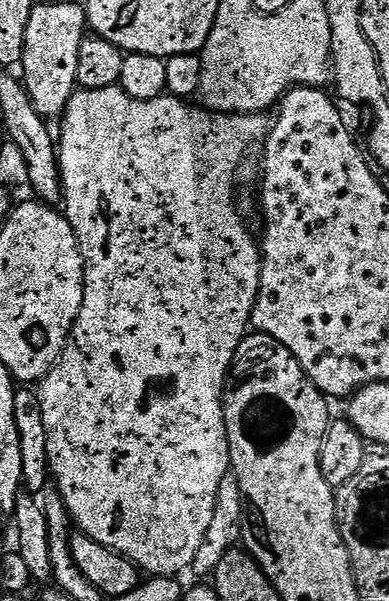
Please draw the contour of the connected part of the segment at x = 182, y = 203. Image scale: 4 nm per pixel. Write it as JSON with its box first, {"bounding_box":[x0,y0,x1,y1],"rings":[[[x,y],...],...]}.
{"bounding_box":[38,85,270,565],"rings":[[[111,85],[111,86],[110,86],[110,87],[102,87],[102,88],[101,88],[101,89],[82,89],[82,88],[77,88],[77,90],[76,90],[76,92],[75,92],[75,93],[73,93],[73,95],[72,95],[72,97],[71,97],[71,99],[69,99],[69,101],[68,101],[68,105],[67,105],[67,107],[66,107],[66,108],[65,108],[65,109],[64,109],[64,111],[63,111],[63,114],[62,114],[62,120],[61,120],[61,121],[60,121],[60,122],[59,122],[59,124],[60,124],[60,123],[61,123],[61,125],[60,125],[60,133],[59,133],[59,129],[58,129],[58,156],[59,156],[59,158],[60,158],[60,175],[61,175],[61,178],[62,178],[62,184],[63,184],[63,187],[64,187],[64,199],[63,199],[63,204],[64,204],[64,205],[65,205],[65,206],[67,206],[67,205],[68,205],[68,209],[67,209],[67,208],[66,208],[66,216],[67,216],[67,218],[68,218],[68,222],[70,222],[70,224],[72,224],[72,226],[73,226],[73,227],[74,227],[74,231],[75,231],[75,232],[76,232],[76,238],[77,238],[77,239],[78,239],[78,243],[79,243],[79,244],[80,244],[80,250],[81,250],[81,251],[82,251],[82,255],[83,255],[83,256],[84,256],[84,263],[85,263],[85,267],[84,267],[84,302],[83,302],[83,303],[82,303],[82,307],[81,307],[81,308],[80,308],[80,314],[79,314],[79,315],[78,315],[78,319],[77,319],[77,320],[76,320],[76,326],[74,326],[74,327],[73,327],[73,328],[72,328],[72,336],[71,336],[71,337],[69,337],[69,338],[68,338],[68,345],[67,345],[67,346],[66,346],[66,348],[65,348],[65,349],[64,349],[64,350],[63,350],[63,351],[62,351],[62,355],[61,355],[61,356],[60,356],[60,358],[59,358],[59,359],[58,359],[58,363],[57,363],[57,364],[56,364],[56,366],[54,366],[54,367],[53,367],[53,369],[51,369],[51,370],[50,370],[50,371],[49,371],[49,373],[48,373],[48,374],[47,374],[47,375],[45,375],[45,377],[44,377],[44,379],[43,379],[43,381],[41,381],[41,382],[39,382],[39,385],[38,385],[38,396],[39,396],[39,401],[40,401],[40,403],[41,403],[41,413],[42,413],[42,421],[44,421],[44,423],[45,423],[45,430],[46,430],[46,447],[47,447],[47,448],[48,448],[48,467],[49,467],[49,470],[50,470],[50,473],[51,473],[51,476],[52,476],[52,477],[53,477],[53,478],[54,478],[54,483],[55,483],[55,485],[56,485],[56,487],[58,487],[58,489],[59,489],[59,492],[60,492],[60,494],[61,494],[61,496],[62,496],[62,497],[63,497],[63,499],[64,499],[64,501],[65,501],[65,505],[66,505],[66,506],[67,506],[67,508],[68,508],[68,510],[69,510],[69,512],[70,512],[70,513],[71,513],[71,519],[72,519],[72,521],[73,521],[73,522],[74,522],[74,525],[75,525],[75,528],[76,528],[76,529],[77,529],[77,530],[79,530],[79,532],[80,532],[80,533],[81,533],[81,534],[83,534],[83,536],[86,536],[86,537],[88,537],[88,538],[89,538],[89,539],[91,539],[91,541],[97,541],[97,543],[98,543],[98,544],[99,544],[99,545],[105,545],[105,546],[106,546],[106,547],[107,547],[107,548],[108,548],[108,549],[112,549],[112,550],[114,550],[114,552],[116,552],[116,553],[120,553],[120,554],[121,554],[121,555],[122,555],[122,556],[124,556],[124,557],[129,557],[129,558],[130,558],[130,560],[132,560],[132,561],[133,561],[133,562],[134,562],[134,563],[135,563],[135,565],[137,565],[137,564],[138,564],[138,563],[139,563],[139,562],[140,562],[140,561],[142,561],[142,555],[144,555],[144,553],[146,553],[146,541],[148,541],[148,537],[156,537],[156,535],[158,535],[158,533],[166,533],[166,535],[168,535],[168,533],[170,533],[170,531],[172,531],[172,529],[174,529],[174,527],[182,527],[182,525],[178,525],[178,521],[208,521],[208,522],[210,522],[210,523],[211,523],[211,522],[213,522],[213,518],[214,518],[214,511],[215,511],[215,505],[216,505],[216,504],[217,504],[217,503],[218,503],[218,499],[219,499],[219,484],[220,484],[220,483],[222,483],[222,479],[224,479],[224,478],[225,478],[225,477],[226,477],[226,475],[227,475],[227,474],[228,474],[228,472],[229,472],[229,471],[230,471],[230,470],[231,470],[231,468],[232,468],[232,460],[231,460],[231,459],[230,459],[230,451],[231,451],[231,450],[232,450],[232,448],[231,448],[231,447],[230,447],[230,443],[229,443],[229,442],[228,442],[228,432],[227,432],[227,431],[226,431],[226,419],[225,419],[225,418],[224,418],[224,390],[225,390],[225,388],[226,388],[226,386],[227,386],[227,384],[228,384],[228,374],[229,374],[229,373],[231,373],[231,372],[232,372],[232,360],[233,360],[233,359],[234,359],[234,355],[235,355],[235,354],[236,354],[236,352],[237,352],[237,351],[238,351],[238,347],[239,347],[239,346],[240,346],[240,343],[241,343],[241,340],[242,340],[242,338],[243,338],[243,337],[244,337],[244,336],[245,336],[245,334],[247,334],[247,333],[248,333],[248,332],[249,332],[249,329],[250,329],[250,322],[251,322],[251,319],[252,319],[252,308],[253,308],[253,307],[254,307],[254,306],[255,306],[255,305],[256,305],[256,296],[258,296],[258,295],[259,295],[259,294],[260,294],[260,266],[261,266],[261,264],[262,264],[262,249],[261,249],[261,246],[260,246],[260,245],[259,245],[259,244],[258,244],[258,241],[257,241],[257,238],[256,238],[256,241],[255,241],[255,239],[254,239],[254,238],[252,238],[252,233],[251,233],[251,231],[250,231],[250,230],[248,230],[248,225],[247,225],[247,223],[246,223],[246,222],[244,222],[244,217],[243,217],[243,215],[242,215],[242,214],[240,214],[240,209],[239,209],[239,207],[238,207],[238,206],[236,206],[236,180],[238,180],[238,179],[239,179],[239,177],[240,177],[240,168],[242,168],[242,167],[243,167],[243,165],[244,165],[244,164],[246,164],[246,163],[247,163],[247,161],[248,161],[248,160],[250,160],[250,159],[251,159],[251,157],[252,157],[252,152],[254,152],[254,151],[255,151],[255,149],[256,149],[256,148],[257,148],[257,149],[256,149],[256,152],[257,152],[257,150],[259,150],[259,149],[260,149],[260,148],[261,148],[261,146],[263,146],[263,145],[264,145],[264,144],[265,144],[265,142],[267,142],[267,139],[268,139],[268,135],[269,135],[269,132],[270,132],[270,121],[267,121],[267,119],[266,119],[266,118],[267,118],[267,116],[265,116],[265,114],[264,114],[264,113],[218,113],[218,112],[215,112],[215,111],[213,111],[213,110],[211,110],[211,109],[209,109],[209,108],[207,108],[207,107],[201,107],[201,106],[200,106],[200,105],[199,105],[199,107],[200,107],[200,109],[199,109],[199,107],[198,107],[198,106],[196,106],[196,105],[192,105],[192,104],[196,104],[196,103],[189,103],[189,102],[188,102],[188,101],[187,101],[187,100],[184,100],[184,99],[181,99],[181,98],[178,98],[178,97],[173,97],[173,96],[171,96],[171,95],[165,95],[165,96],[163,96],[163,97],[159,97],[159,98],[158,98],[158,99],[150,99],[150,100],[149,100],[149,101],[143,101],[143,100],[142,100],[142,99],[134,99],[134,98],[133,98],[133,97],[131,97],[131,96],[130,96],[130,95],[126,95],[126,91],[125,91],[125,90],[124,90],[124,89],[122,89],[122,88],[120,88],[120,86],[119,86],[119,85]]]}

